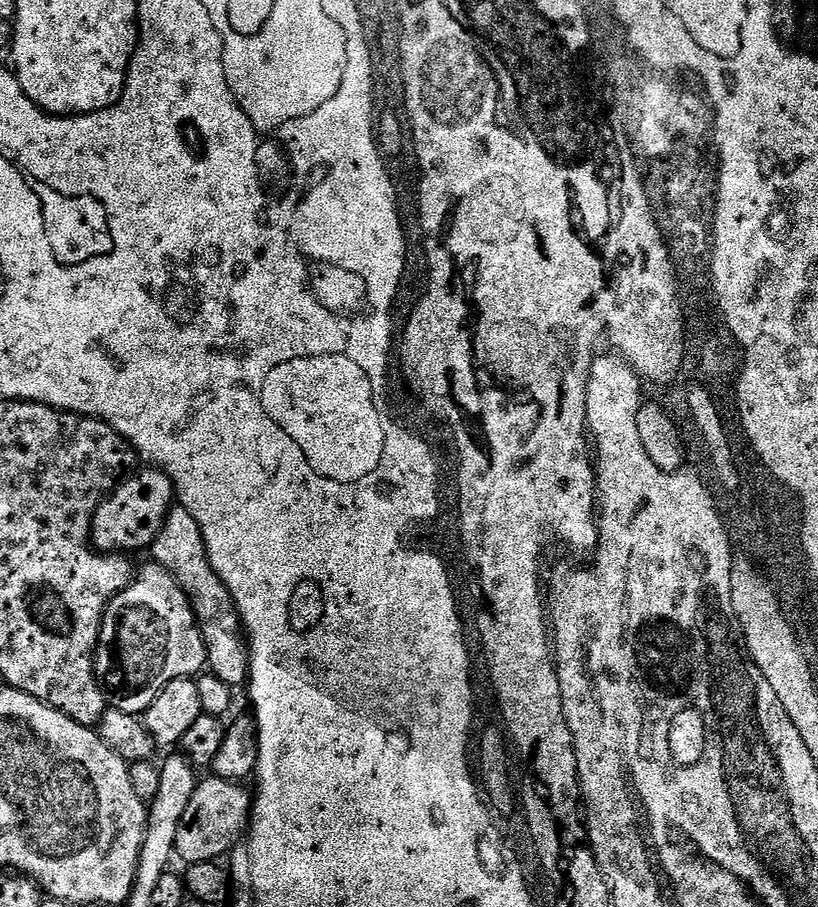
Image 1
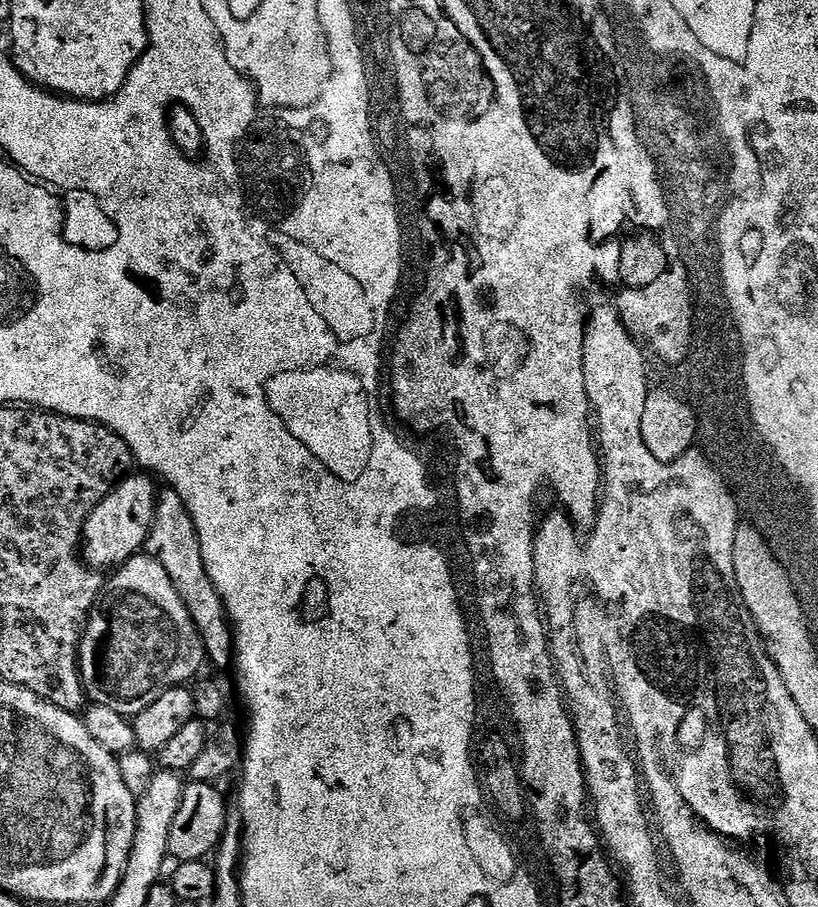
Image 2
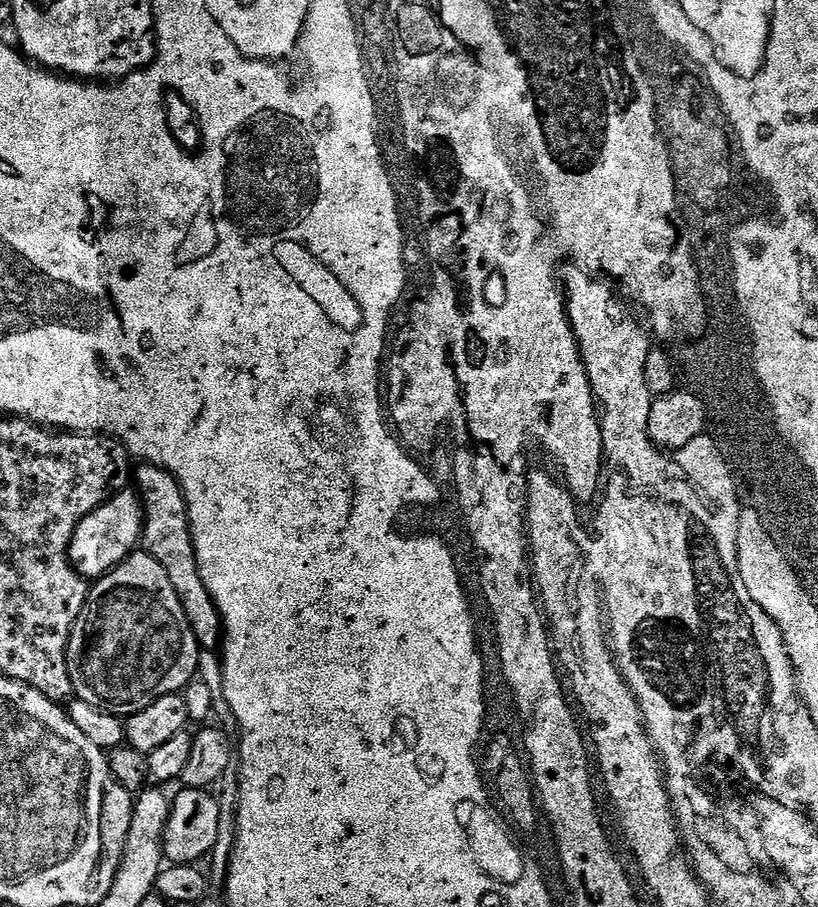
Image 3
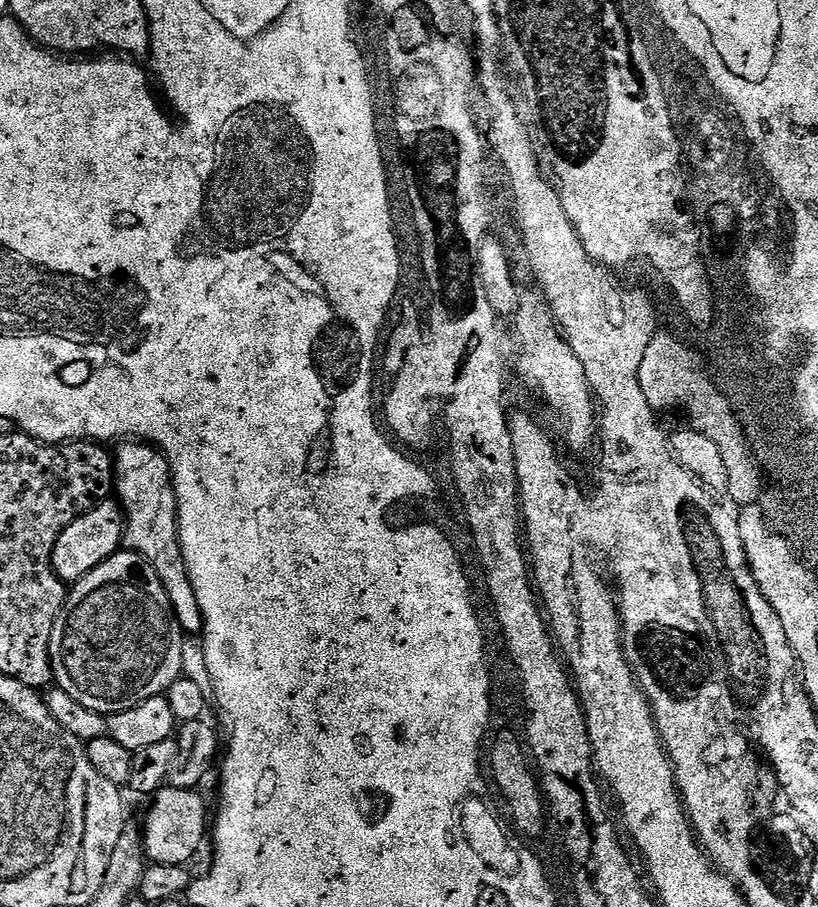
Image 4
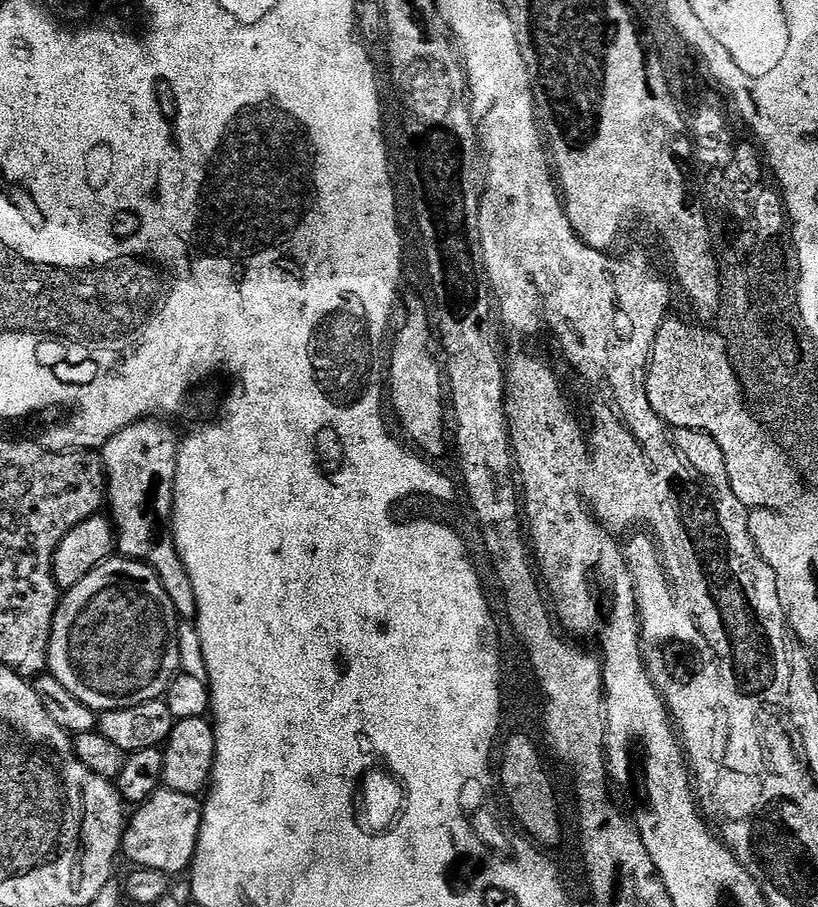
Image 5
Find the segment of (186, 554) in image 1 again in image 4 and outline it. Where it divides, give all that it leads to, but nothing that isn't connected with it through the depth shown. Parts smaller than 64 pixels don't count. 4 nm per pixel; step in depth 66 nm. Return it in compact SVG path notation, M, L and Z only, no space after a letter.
M135 438L121 443L120 449L114 452L114 492L118 497L118 503L124 510L124 543L123 547L129 552L137 552L142 559L162 578L162 586L168 597L172 599L176 621L180 628L189 637L199 637L204 631L204 618L202 606L198 604L198 594L190 582L188 567L182 556L180 545L180 523L178 522L178 510L176 509L177 494L176 483L172 481L172 467L159 448L141 442Z

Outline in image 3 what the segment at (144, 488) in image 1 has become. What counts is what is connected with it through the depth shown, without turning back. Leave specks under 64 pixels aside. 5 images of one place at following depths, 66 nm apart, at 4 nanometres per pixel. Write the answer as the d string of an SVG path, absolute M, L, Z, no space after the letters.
M132 490L118 492L102 506L98 506L74 530L68 547L68 561L72 569L89 582L95 582L114 570L133 552L137 551L144 534L144 505Z

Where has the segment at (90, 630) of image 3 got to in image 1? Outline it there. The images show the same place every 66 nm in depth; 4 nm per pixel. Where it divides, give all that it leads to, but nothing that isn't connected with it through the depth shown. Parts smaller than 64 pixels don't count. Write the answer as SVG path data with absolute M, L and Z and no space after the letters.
M148 562L144 569L135 573L132 583L126 585L117 596L112 598L108 604L108 609L104 612L102 618L102 626L100 627L100 641L96 644L96 680L100 683L100 687L104 689L107 703L113 708L122 710L131 716L140 716L150 706L150 702L154 702L154 698L158 698L160 691L166 686L170 686L170 682L174 682L178 678L196 678L205 671L208 663L208 655L206 654L206 646L204 639L200 633L200 628L196 625L196 615L190 606L190 602L186 598L186 594L178 586L178 582L162 567L155 562Z

